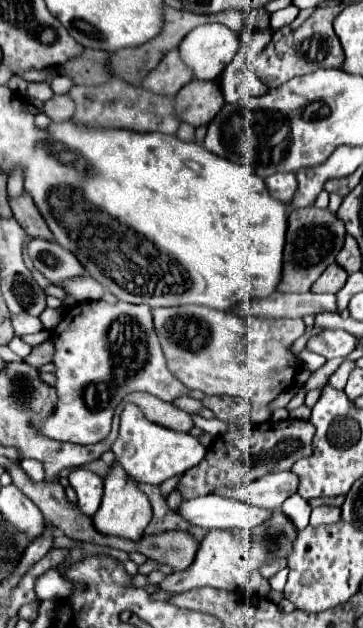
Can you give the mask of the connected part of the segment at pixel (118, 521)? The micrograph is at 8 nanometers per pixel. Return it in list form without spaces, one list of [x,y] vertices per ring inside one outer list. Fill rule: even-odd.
[[[114,462],[104,478],[102,506],[94,516],[96,530],[100,530],[102,534],[114,534],[114,536],[138,540],[144,534],[144,528],[150,522],[150,518],[152,518],[152,506],[148,502],[148,496],[140,490],[136,482],[132,482],[132,478],[128,478],[128,474],[124,474],[124,470],[120,470],[120,464]]]

